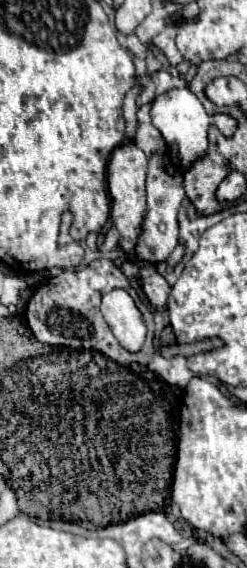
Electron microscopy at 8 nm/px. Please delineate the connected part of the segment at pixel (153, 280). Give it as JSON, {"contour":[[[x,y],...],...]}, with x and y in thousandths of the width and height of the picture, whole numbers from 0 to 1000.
{"contour":[[[575,465],[575,472],[567,472],[567,493],[575,493],[575,511],[591,514],[591,521],[615,532],[615,539],[623,542],[664,542],[672,528],[680,528],[680,518],[688,518],[688,504],[640,482],[632,468]]]}

